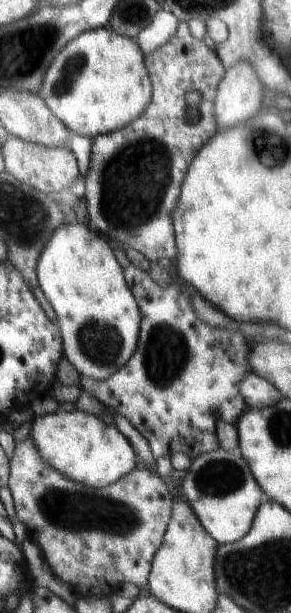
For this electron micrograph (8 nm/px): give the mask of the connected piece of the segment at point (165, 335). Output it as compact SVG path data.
M132 263L125 268L125 275L137 291L140 311L145 311L145 327L140 327L141 351L132 355L133 363L125 371L117 371L111 378L97 381L82 376L81 390L123 415L147 439L155 459L185 453L192 460L219 449L217 419L233 424L243 413L240 383L252 372L247 339L234 330L215 331L199 321L187 301L185 287L170 281L163 289L149 271L141 271Z

